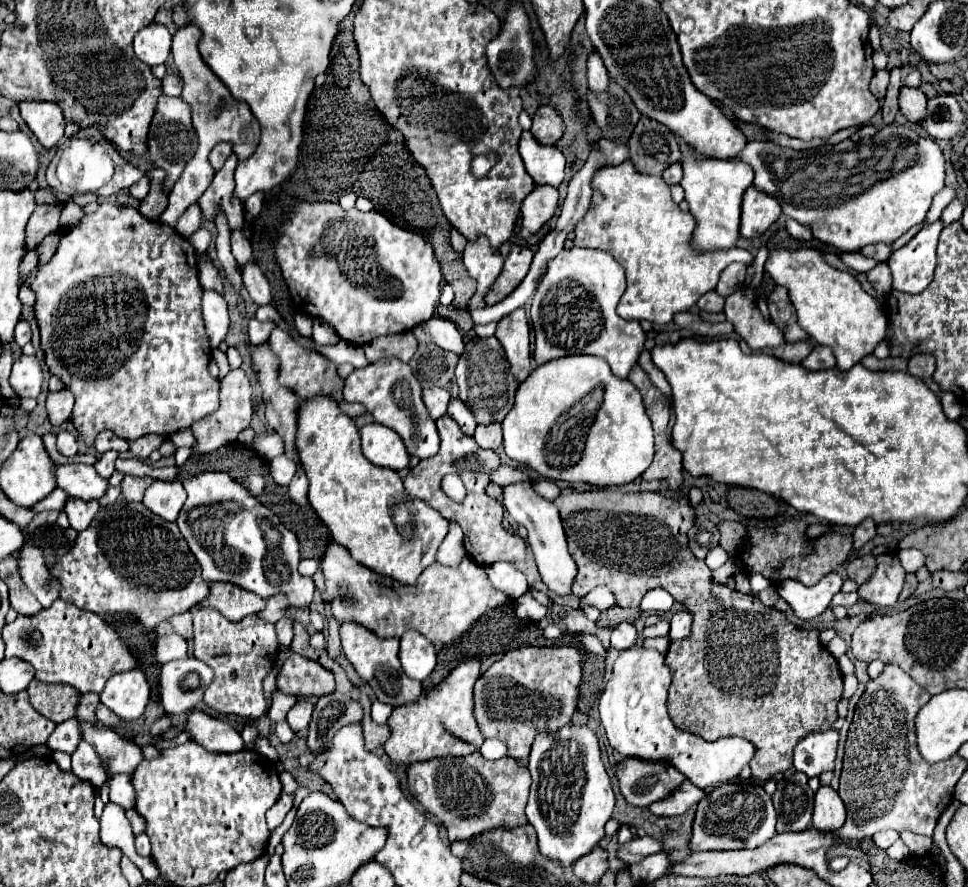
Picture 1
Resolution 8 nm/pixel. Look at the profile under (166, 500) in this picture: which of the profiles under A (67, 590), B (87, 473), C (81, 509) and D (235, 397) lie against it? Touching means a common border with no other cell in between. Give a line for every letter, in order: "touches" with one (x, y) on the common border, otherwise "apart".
A: touches (156, 514)
B: apart
C: apart
D: apart

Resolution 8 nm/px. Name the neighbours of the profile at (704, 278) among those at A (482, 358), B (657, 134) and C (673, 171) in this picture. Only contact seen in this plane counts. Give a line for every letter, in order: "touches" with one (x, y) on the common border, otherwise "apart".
A: apart
B: touches (642, 172)
C: touches (665, 181)

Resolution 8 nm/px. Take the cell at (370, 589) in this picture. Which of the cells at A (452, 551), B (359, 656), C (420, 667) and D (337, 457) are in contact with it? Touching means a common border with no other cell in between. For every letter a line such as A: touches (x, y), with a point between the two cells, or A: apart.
A: touches (450, 566)
B: touches (370, 630)
C: touches (417, 632)
D: touches (373, 570)

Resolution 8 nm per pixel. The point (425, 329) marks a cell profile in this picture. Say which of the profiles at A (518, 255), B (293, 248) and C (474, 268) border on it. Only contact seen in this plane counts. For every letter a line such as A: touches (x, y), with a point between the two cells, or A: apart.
A: apart
B: touches (424, 320)
C: apart

